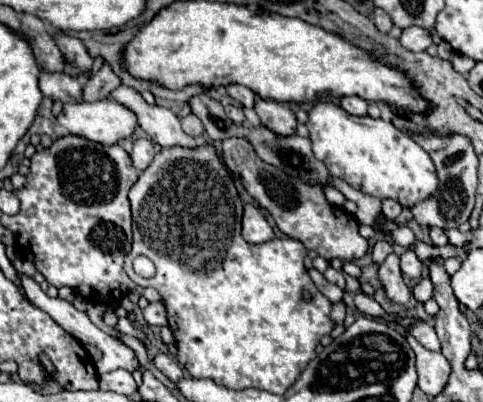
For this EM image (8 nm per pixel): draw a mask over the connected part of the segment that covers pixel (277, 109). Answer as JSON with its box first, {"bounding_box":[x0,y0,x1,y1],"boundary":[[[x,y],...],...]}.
{"bounding_box":[254,98,298,136],"boundary":[[[258,98],[256,104],[254,104],[254,110],[256,110],[258,118],[260,118],[270,130],[274,130],[276,134],[282,134],[282,136],[292,136],[292,134],[296,134],[298,120],[296,120],[294,112],[292,112],[286,104]]]}

